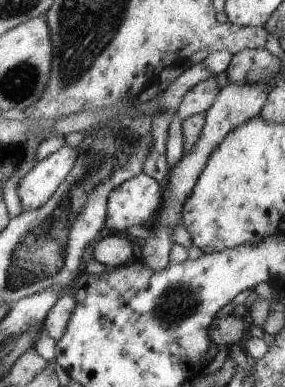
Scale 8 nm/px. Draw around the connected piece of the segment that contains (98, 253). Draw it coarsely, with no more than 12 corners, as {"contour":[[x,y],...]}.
{"contour":[[115,234],[101,238],[93,258],[108,269],[133,258],[128,239]]}

